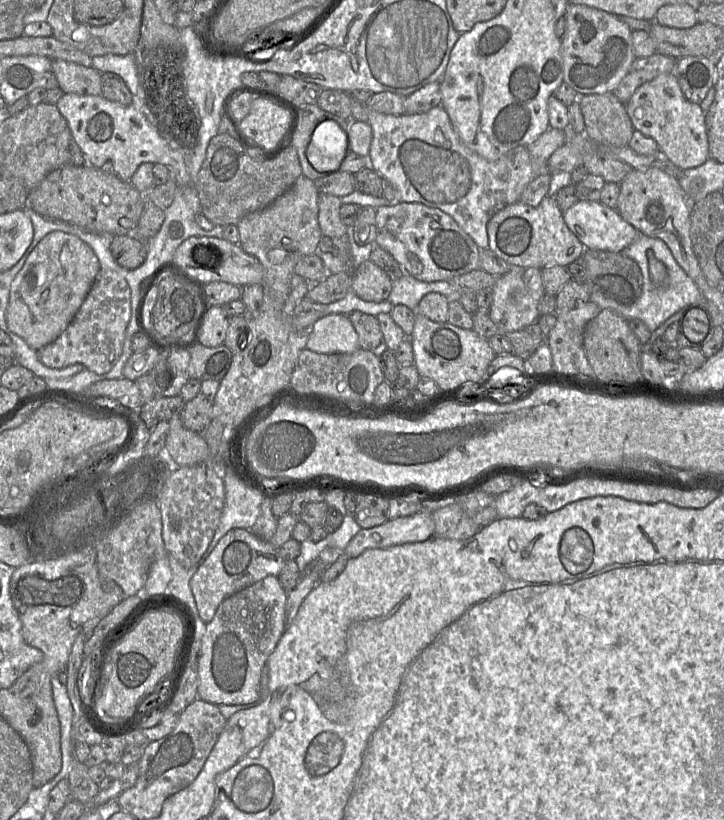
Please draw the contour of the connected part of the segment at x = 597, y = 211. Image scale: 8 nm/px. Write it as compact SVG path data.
M578 200L563 212L563 218L585 249L621 252L639 235L639 232L625 221L616 209L610 208L600 201Z

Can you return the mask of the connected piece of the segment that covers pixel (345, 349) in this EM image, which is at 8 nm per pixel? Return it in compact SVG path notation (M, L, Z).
M331 313L311 328L306 347L323 354L353 353L360 349L358 334L348 315Z

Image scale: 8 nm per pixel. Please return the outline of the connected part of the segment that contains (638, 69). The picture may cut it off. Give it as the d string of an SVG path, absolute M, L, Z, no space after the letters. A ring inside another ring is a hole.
M654 53L651 56L636 58L628 73L612 92L618 100L626 104L642 84L664 73L674 73L678 59Z

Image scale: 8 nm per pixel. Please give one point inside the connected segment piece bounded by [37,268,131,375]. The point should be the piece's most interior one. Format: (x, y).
(94, 338)

